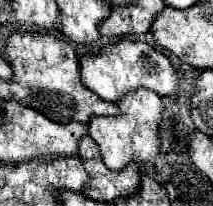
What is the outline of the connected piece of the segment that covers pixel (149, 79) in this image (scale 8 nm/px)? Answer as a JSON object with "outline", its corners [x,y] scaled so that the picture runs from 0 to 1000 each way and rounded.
{"outline":[[[559,199],[549,218],[493,218],[455,267],[380,267],[380,383],[427,442],[446,442],[502,500],[559,500],[596,451],[700,432],[775,471],[840,442],[840,354],[822,345],[803,286],[746,238],[643,199]]]}

